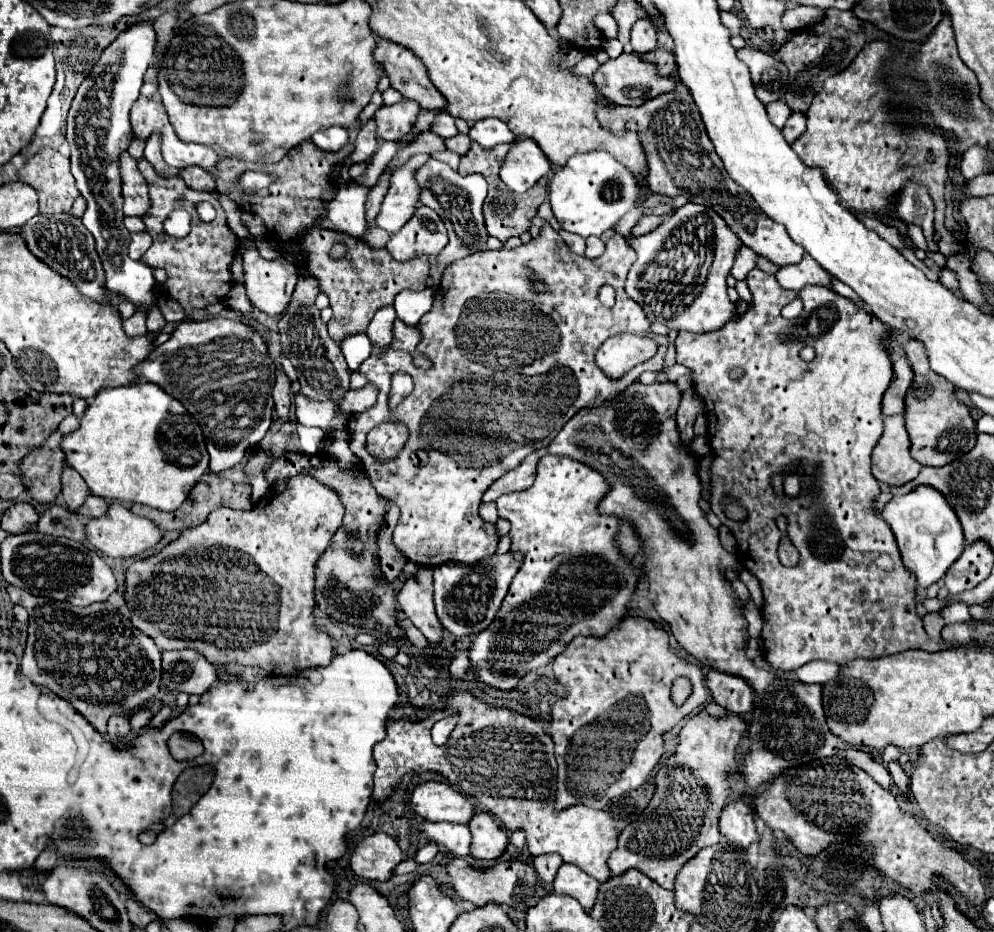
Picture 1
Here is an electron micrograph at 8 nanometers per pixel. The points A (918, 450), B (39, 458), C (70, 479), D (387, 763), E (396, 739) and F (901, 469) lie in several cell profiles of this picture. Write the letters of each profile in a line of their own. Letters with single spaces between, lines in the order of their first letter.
A
B
C
D E
F

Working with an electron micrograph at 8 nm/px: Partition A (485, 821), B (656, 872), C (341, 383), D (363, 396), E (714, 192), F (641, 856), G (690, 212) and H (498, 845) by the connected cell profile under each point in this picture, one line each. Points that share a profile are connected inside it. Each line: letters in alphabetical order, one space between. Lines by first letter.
A H
B F
C
D
E
G

